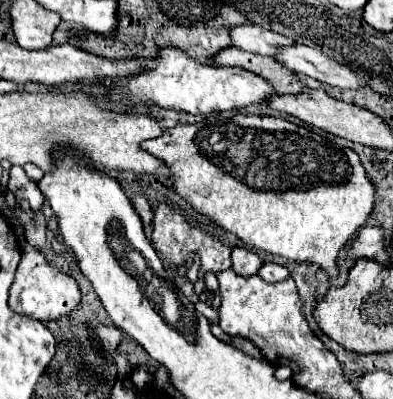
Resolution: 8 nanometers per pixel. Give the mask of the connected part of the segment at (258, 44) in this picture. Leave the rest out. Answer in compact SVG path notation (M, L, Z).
M251 23L233 27L229 31L229 35L231 35L231 43L235 47L255 51L255 53L261 53L261 55L271 55L271 57L273 57L273 53L277 53L279 47L293 45L291 39L287 39L287 37L283 37L279 33L261 29L261 27L253 27Z

